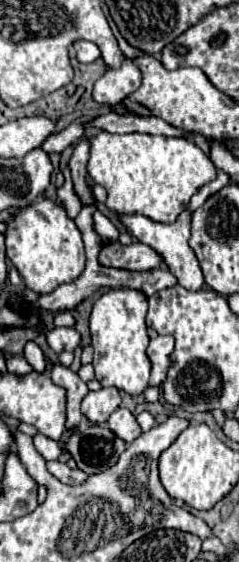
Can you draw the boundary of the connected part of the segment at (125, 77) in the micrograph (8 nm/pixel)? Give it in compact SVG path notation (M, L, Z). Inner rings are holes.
M124 60L120 68L108 68L104 72L104 76L94 84L94 100L100 104L118 104L122 102L128 94L132 94L142 82L142 74L140 68L130 62Z

